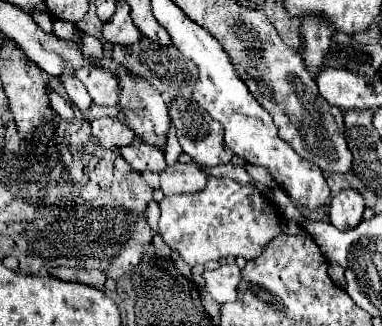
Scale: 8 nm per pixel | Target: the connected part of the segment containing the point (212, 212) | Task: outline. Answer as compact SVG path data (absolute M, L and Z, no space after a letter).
M209 177L205 189L197 193L163 197L159 207L159 233L163 241L173 251L179 251L191 267L229 255L245 257L247 261L255 259L263 253L265 245L269 245L273 237L283 233L281 213L253 183L241 185L233 179Z

